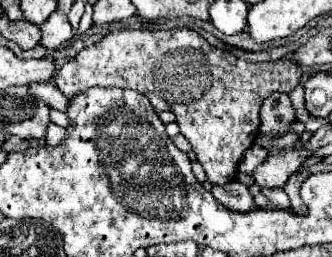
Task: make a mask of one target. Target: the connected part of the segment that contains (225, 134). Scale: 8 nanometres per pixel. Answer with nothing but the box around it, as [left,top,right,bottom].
[56,28,300,184]

